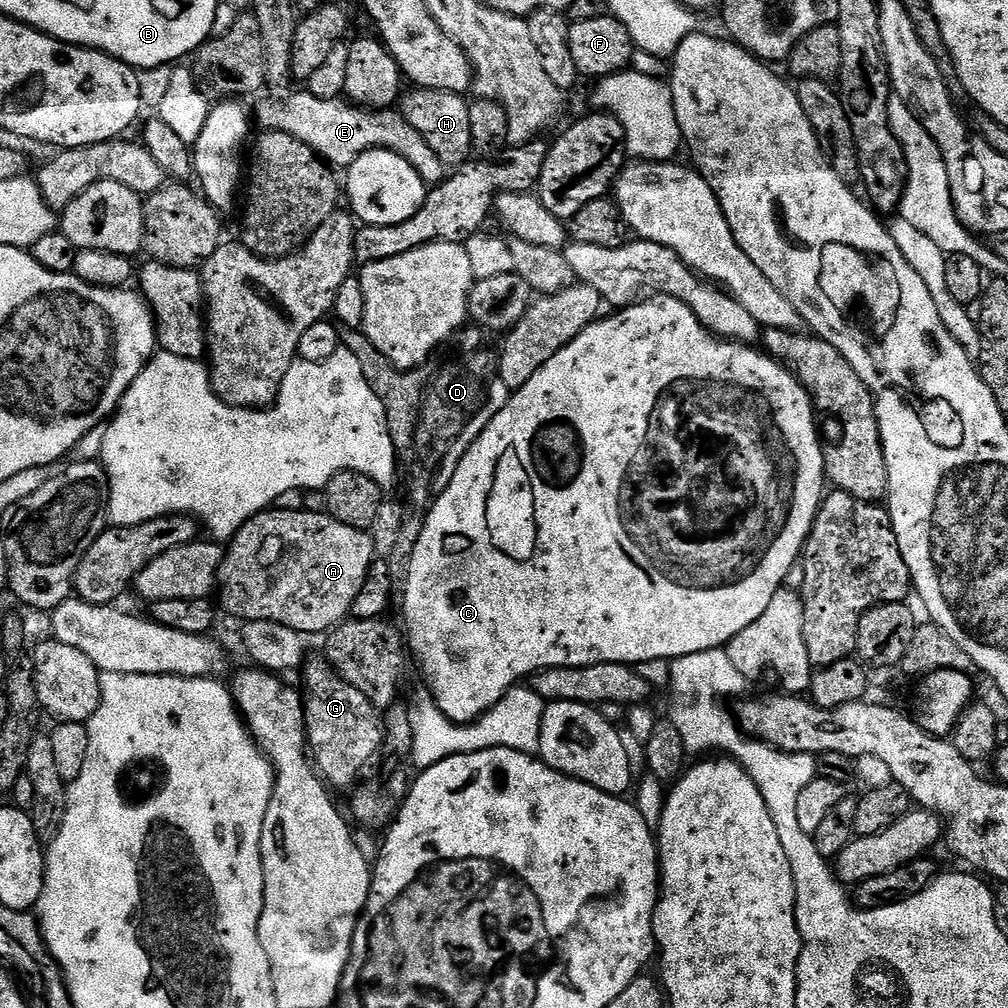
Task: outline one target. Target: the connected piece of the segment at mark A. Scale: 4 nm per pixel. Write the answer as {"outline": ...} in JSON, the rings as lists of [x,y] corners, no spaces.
{"outline":[[[280,507],[259,512],[231,537],[229,544],[232,545],[227,545],[220,567],[219,607],[237,616],[240,622],[282,622],[282,626],[290,626],[290,630],[327,634],[349,619],[354,598],[358,598],[358,590],[362,590],[362,582],[366,582],[366,574],[377,555],[376,548],[365,529],[346,526],[346,522],[338,522],[327,511],[295,512],[292,508]]]}

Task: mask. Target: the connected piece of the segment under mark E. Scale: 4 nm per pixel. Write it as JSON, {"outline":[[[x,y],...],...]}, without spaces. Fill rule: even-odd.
{"outline":[[[296,90],[287,98],[264,98],[256,112],[254,108],[254,120],[261,124],[261,129],[285,132],[298,138],[298,142],[306,142],[306,146],[317,152],[321,160],[340,170],[348,169],[358,157],[370,150],[385,148],[406,158],[406,162],[418,170],[425,185],[435,186],[446,179],[446,165],[442,158],[430,150],[430,142],[410,126],[400,110],[361,108],[344,98],[318,98],[313,92]]]}

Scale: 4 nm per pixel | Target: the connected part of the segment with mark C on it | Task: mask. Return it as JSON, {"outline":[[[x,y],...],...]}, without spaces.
{"outline":[[[652,294],[652,295],[649,295],[649,296],[648,296],[648,297],[647,297],[647,298],[644,298],[644,299],[648,299],[648,300],[644,300],[644,301],[642,301],[642,300],[643,300],[643,299],[641,299],[641,300],[640,300],[640,301],[639,301],[639,302],[633,302],[633,303],[631,303],[631,304],[629,304],[629,305],[628,305],[628,307],[626,307],[626,308],[622,308],[622,309],[619,309],[619,310],[616,310],[616,311],[613,311],[613,312],[612,312],[612,313],[611,313],[611,314],[612,314],[612,315],[613,315],[613,316],[608,316],[608,317],[606,317],[606,316],[607,316],[607,315],[605,315],[605,316],[604,316],[604,317],[603,317],[603,318],[598,318],[598,319],[597,319],[597,320],[596,320],[596,321],[594,321],[594,323],[593,323],[593,324],[588,324],[588,325],[587,325],[587,326],[586,326],[586,330],[582,330],[582,334],[578,334],[578,338],[574,338],[574,342],[570,342],[570,343],[569,343],[569,344],[567,344],[567,346],[566,346],[566,347],[564,347],[564,348],[563,348],[563,349],[562,349],[562,350],[558,350],[558,354],[554,354],[554,358],[550,358],[550,362],[546,362],[546,366],[542,366],[542,367],[541,367],[541,368],[540,368],[540,369],[539,369],[539,370],[538,370],[538,374],[534,374],[534,378],[530,378],[530,382],[526,382],[526,386],[522,386],[522,387],[521,387],[521,388],[518,388],[518,389],[515,389],[515,391],[513,391],[513,392],[512,392],[512,393],[511,393],[511,395],[509,395],[509,396],[512,396],[512,397],[510,397],[510,398],[509,398],[509,400],[508,400],[508,401],[506,401],[506,402],[505,402],[505,404],[504,404],[504,405],[502,405],[502,406],[501,406],[501,408],[500,408],[500,409],[498,409],[498,410],[497,410],[497,412],[496,412],[496,413],[494,413],[494,414],[493,414],[493,416],[492,416],[492,421],[490,421],[490,422],[489,422],[489,424],[488,424],[488,425],[486,425],[486,426],[485,426],[485,428],[484,428],[484,429],[482,429],[482,430],[481,430],[481,432],[480,432],[480,437],[478,437],[478,438],[477,438],[477,440],[476,440],[476,441],[474,441],[474,442],[473,442],[473,444],[472,444],[472,445],[470,445],[470,446],[469,446],[469,448],[468,448],[468,449],[466,449],[466,450],[465,450],[465,452],[464,452],[464,457],[462,457],[462,458],[461,458],[461,460],[460,460],[460,461],[458,461],[458,462],[457,462],[457,464],[456,464],[456,469],[454,469],[454,470],[453,470],[453,472],[452,472],[452,481],[450,481],[450,482],[449,482],[449,484],[448,484],[448,485],[446,485],[446,486],[445,486],[445,488],[444,488],[444,493],[442,493],[442,494],[441,494],[441,496],[440,496],[440,493],[439,493],[439,495],[437,495],[437,496],[436,496],[436,497],[435,497],[435,499],[433,499],[433,501],[432,501],[432,506],[431,506],[431,508],[429,508],[429,509],[428,509],[428,511],[427,511],[427,513],[426,513],[426,515],[425,515],[425,517],[424,517],[424,524],[423,524],[423,526],[421,526],[421,527],[420,527],[420,529],[418,529],[418,535],[417,535],[417,536],[420,536],[420,537],[418,537],[418,538],[417,538],[417,540],[416,540],[416,545],[414,545],[414,546],[413,546],[413,548],[412,548],[412,557],[410,557],[410,558],[409,558],[409,560],[408,560],[408,581],[406,581],[406,582],[405,582],[405,584],[404,584],[404,624],[403,624],[403,623],[402,623],[402,628],[403,628],[403,631],[404,631],[404,632],[405,632],[405,633],[406,633],[406,644],[407,644],[407,647],[408,647],[408,648],[409,648],[409,649],[410,649],[410,652],[411,652],[411,655],[412,655],[412,656],[413,656],[413,657],[414,657],[414,660],[415,660],[415,656],[414,656],[414,655],[416,655],[416,660],[417,660],[417,662],[418,662],[418,663],[420,663],[420,668],[421,668],[421,670],[422,670],[422,671],[424,671],[424,676],[425,676],[425,678],[426,678],[426,679],[428,679],[428,684],[429,684],[429,686],[430,686],[430,687],[432,687],[432,689],[430,689],[430,695],[431,695],[431,697],[432,697],[432,699],[433,699],[433,700],[435,700],[435,702],[436,702],[436,705],[437,705],[437,706],[438,706],[438,710],[442,710],[442,714],[446,714],[446,718],[450,718],[450,719],[451,719],[451,720],[452,720],[452,721],[453,721],[453,722],[454,722],[454,723],[455,723],[455,724],[473,724],[473,723],[474,723],[474,722],[475,722],[475,720],[476,720],[476,719],[477,719],[477,718],[478,718],[478,717],[480,717],[480,716],[482,716],[482,715],[484,715],[484,713],[485,713],[485,712],[488,712],[488,711],[490,711],[490,709],[492,709],[492,708],[493,708],[493,706],[495,706],[495,705],[496,705],[496,704],[497,704],[497,703],[498,703],[498,701],[499,701],[499,700],[501,700],[501,698],[503,698],[503,696],[505,696],[505,694],[507,694],[507,693],[508,693],[508,691],[510,691],[510,690],[511,690],[511,689],[512,689],[512,688],[515,688],[515,687],[517,687],[517,685],[519,685],[519,684],[520,684],[520,683],[521,683],[521,682],[524,682],[524,681],[527,681],[527,680],[528,680],[528,679],[529,679],[529,678],[531,678],[531,677],[533,677],[533,676],[535,676],[535,675],[536,675],[536,673],[538,673],[538,672],[541,672],[541,671],[542,671],[542,670],[546,670],[546,669],[547,669],[547,668],[577,668],[577,667],[578,667],[578,666],[594,666],[594,665],[595,665],[595,664],[627,664],[627,665],[629,665],[629,666],[637,666],[637,665],[639,665],[639,664],[642,664],[642,663],[645,663],[645,662],[646,662],[646,661],[648,661],[648,660],[650,660],[650,659],[666,659],[666,660],[669,660],[669,661],[674,661],[674,660],[676,660],[676,659],[678,659],[678,658],[679,658],[679,656],[685,656],[685,655],[686,655],[686,654],[698,654],[698,653],[699,653],[699,652],[701,652],[701,651],[702,651],[702,650],[710,650],[710,649],[711,649],[711,648],[724,648],[724,647],[725,647],[725,646],[726,646],[726,645],[728,645],[728,643],[730,643],[730,642],[731,642],[731,641],[732,641],[732,639],[734,639],[734,638],[735,638],[735,637],[736,637],[736,636],[737,636],[737,635],[738,635],[738,634],[739,634],[739,633],[740,633],[740,632],[741,632],[741,631],[742,631],[742,630],[746,630],[746,626],[750,626],[750,625],[751,625],[751,624],[753,624],[753,623],[754,623],[754,622],[755,622],[755,621],[756,621],[756,620],[757,620],[757,619],[758,619],[758,618],[762,618],[762,614],[763,614],[763,613],[764,613],[764,611],[765,611],[765,610],[766,610],[766,606],[770,606],[770,602],[771,602],[771,601],[772,601],[772,599],[773,599],[773,598],[774,598],[774,594],[775,594],[775,593],[776,593],[776,592],[777,592],[777,591],[778,591],[778,590],[779,590],[779,589],[780,589],[780,588],[782,588],[782,587],[785,587],[785,584],[786,584],[786,581],[787,581],[787,580],[784,580],[784,579],[786,579],[786,578],[787,578],[787,576],[788,576],[788,575],[790,575],[790,574],[791,574],[791,572],[792,572],[792,567],[794,567],[794,566],[795,566],[795,564],[796,564],[796,567],[797,567],[797,564],[798,564],[798,561],[799,561],[799,560],[800,560],[800,559],[801,559],[801,556],[802,556],[802,553],[803,553],[803,550],[804,550],[804,543],[805,543],[805,542],[806,542],[806,541],[808,541],[808,536],[809,536],[809,535],[810,535],[810,534],[811,534],[811,533],[812,533],[812,523],[813,523],[813,522],[814,522],[814,521],[815,521],[815,520],[816,520],[816,512],[817,512],[817,511],[818,511],[818,510],[819,510],[819,509],[820,509],[820,501],[821,501],[821,500],[823,500],[823,499],[824,499],[824,497],[825,497],[825,495],[826,495],[826,487],[825,487],[825,488],[824,488],[824,484],[825,484],[825,485],[826,485],[826,473],[825,473],[825,470],[824,470],[824,450],[823,450],[823,447],[822,447],[822,439],[821,439],[821,440],[820,440],[820,436],[819,436],[819,434],[818,434],[818,433],[816,433],[816,420],[817,420],[817,421],[818,421],[818,413],[817,413],[817,411],[816,411],[816,409],[815,409],[815,408],[813,408],[813,407],[812,407],[812,395],[810,395],[810,394],[809,394],[809,392],[808,392],[808,391],[807,391],[807,390],[805,390],[805,388],[804,388],[804,387],[803,387],[803,386],[801,386],[801,385],[800,385],[800,383],[799,383],[799,382],[798,382],[798,378],[797,378],[797,377],[796,377],[796,376],[795,376],[795,375],[794,375],[794,373],[792,373],[792,372],[789,372],[789,371],[788,371],[788,369],[787,369],[787,368],[785,368],[785,367],[784,367],[784,365],[783,365],[783,364],[781,364],[781,363],[780,363],[780,361],[779,361],[779,360],[777,360],[777,359],[775,359],[775,358],[773,358],[773,357],[772,357],[772,356],[771,356],[771,355],[769,355],[769,353],[768,353],[768,352],[767,352],[767,351],[764,351],[764,350],[761,350],[761,349],[760,349],[760,348],[759,348],[759,347],[756,347],[756,346],[749,346],[749,345],[746,345],[746,344],[742,344],[742,343],[739,343],[739,342],[737,342],[737,341],[734,341],[734,340],[722,340],[722,339],[717,339],[717,337],[715,337],[715,336],[713,336],[713,335],[712,335],[712,333],[711,333],[711,332],[709,332],[709,331],[708,331],[708,329],[706,329],[706,328],[704,328],[704,327],[703,327],[703,326],[702,326],[702,322],[701,322],[701,321],[700,321],[700,319],[699,319],[699,318],[698,318],[698,317],[697,317],[697,316],[696,316],[696,315],[695,315],[695,314],[694,314],[694,310],[690,310],[690,306],[686,306],[686,302],[682,302],[682,301],[681,301],[681,300],[679,300],[679,299],[678,299],[678,298],[674,298],[674,297],[673,297],[673,296],[661,296],[661,295],[659,295],[659,294]]]}

